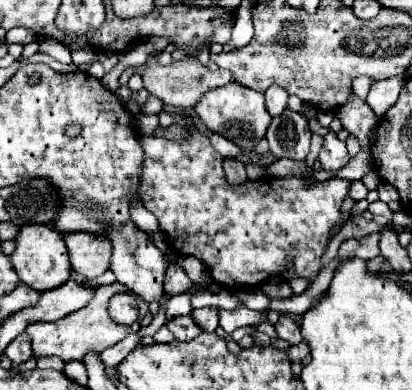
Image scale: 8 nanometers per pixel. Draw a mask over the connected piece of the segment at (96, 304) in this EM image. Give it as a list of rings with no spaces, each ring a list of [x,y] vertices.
[[[121,283],[95,287],[93,299],[91,299],[81,311],[73,311],[73,313],[69,313],[67,317],[57,319],[57,321],[51,321],[51,323],[31,323],[31,325],[27,327],[27,333],[29,333],[31,339],[33,339],[33,353],[35,353],[35,357],[39,357],[39,355],[43,355],[43,357],[57,355],[57,357],[61,357],[63,361],[81,359],[81,355],[85,355],[85,351],[89,351],[89,347],[93,347],[95,351],[103,351],[103,349],[113,347],[115,343],[119,343],[125,335],[137,331],[137,329],[139,329],[139,323],[135,323],[135,325],[129,329],[129,327],[125,327],[125,325],[117,325],[117,323],[109,317],[107,307],[109,307],[109,299],[111,299],[115,293],[121,293]]]

